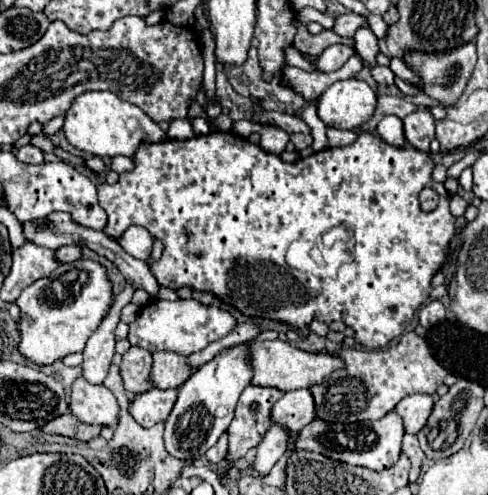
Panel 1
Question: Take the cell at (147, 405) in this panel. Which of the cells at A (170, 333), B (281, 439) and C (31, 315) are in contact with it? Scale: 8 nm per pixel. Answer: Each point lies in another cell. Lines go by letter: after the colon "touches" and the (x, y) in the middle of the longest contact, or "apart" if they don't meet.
A: apart
B: apart
C: apart

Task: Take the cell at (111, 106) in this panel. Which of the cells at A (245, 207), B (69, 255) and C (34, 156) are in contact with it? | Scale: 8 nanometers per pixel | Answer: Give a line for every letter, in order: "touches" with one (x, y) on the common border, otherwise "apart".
A: touches (148, 142)
B: apart
C: apart

